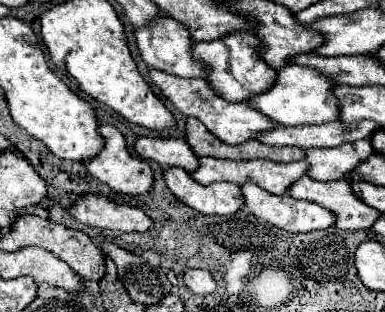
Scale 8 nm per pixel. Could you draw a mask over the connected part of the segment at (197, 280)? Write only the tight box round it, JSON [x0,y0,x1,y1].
[184,270,216,294]

